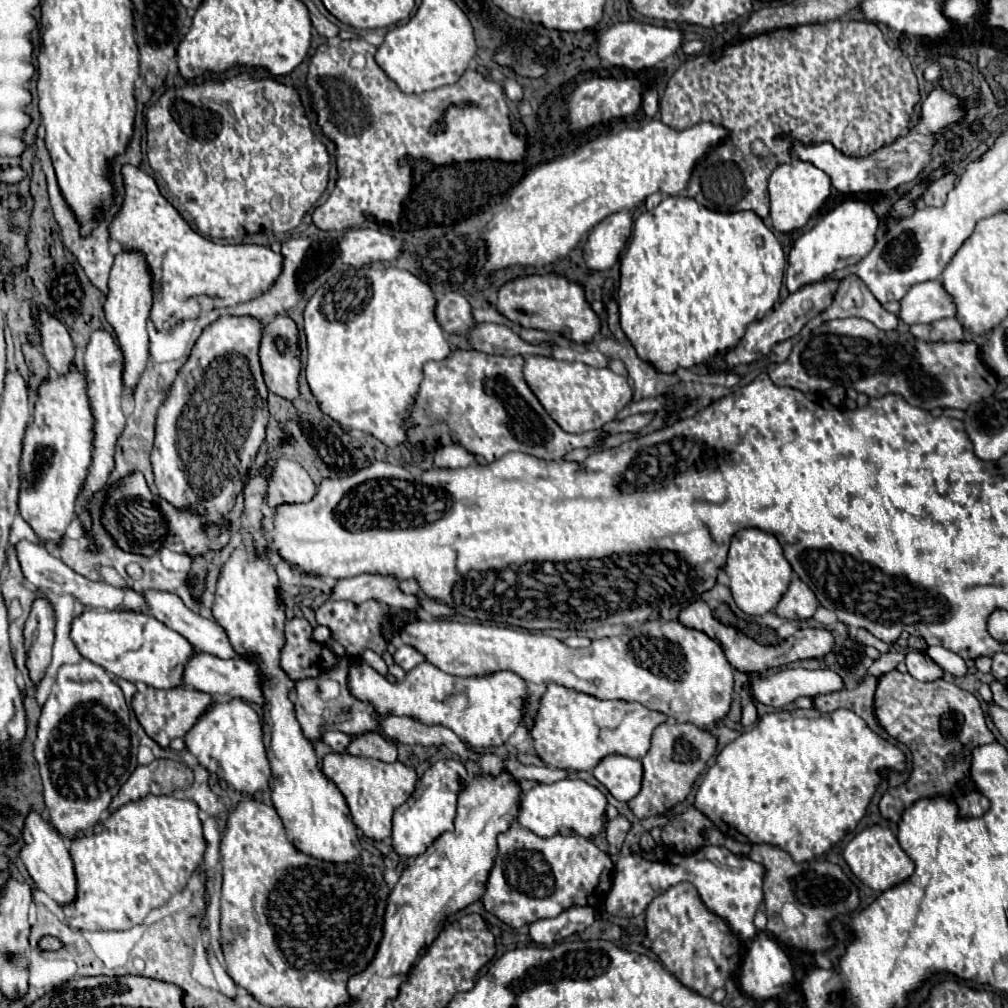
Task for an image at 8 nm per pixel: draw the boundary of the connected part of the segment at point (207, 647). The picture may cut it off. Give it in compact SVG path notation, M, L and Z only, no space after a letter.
M147 590L147 592L143 592L141 596L143 596L143 602L145 602L143 608L141 608L141 612L151 614L151 616L157 618L159 622L163 622L167 628L179 632L179 634L181 634L183 638L187 638L191 644L199 646L201 652L207 652L207 654L213 654L213 656L219 656L219 658L237 658L237 656L239 656L239 654L231 648L225 630L223 630L215 620L203 618L203 616L197 614L195 610L187 608L177 594L167 594L167 592L161 592L161 590Z

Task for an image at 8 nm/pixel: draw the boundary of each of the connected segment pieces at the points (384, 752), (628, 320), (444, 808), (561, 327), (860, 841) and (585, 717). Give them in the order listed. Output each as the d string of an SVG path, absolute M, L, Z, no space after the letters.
M365 732L365 734L355 736L351 740L351 744L345 748L345 754L377 758L383 762L395 762L397 760L395 744L385 740L379 732Z
M667 196L655 210L645 212L635 220L633 238L631 238L629 248L627 248L627 254L623 256L621 280L619 280L619 292L617 292L619 306L621 306L619 308L621 330L625 332L629 342L633 344L637 356L645 362L651 362L657 372L675 374L679 368L691 368L691 366L697 366L697 364L705 364L705 362L713 360L715 356L733 350L739 344L739 340L743 338L747 326L751 322L761 320L773 308L773 304L779 300L779 290L781 290L781 284L783 284L783 272L785 272L783 247L779 244L779 240L773 236L773 232L763 224L763 220L759 216L755 216L753 212L721 214L721 212L701 208L693 198Z
M447 758L447 760L437 760L431 764L425 774L419 780L417 790L411 794L411 798L399 806L393 814L393 850L401 856L419 856L439 834L451 832L453 830L453 820L455 820L455 810L457 810L457 796L463 790L465 784L461 780L467 780L467 770L461 760Z
M555 274L525 276L501 286L495 308L515 324L555 332L579 344L591 342L599 330L599 318L595 318L589 302L585 300L583 288Z
M873 826L873 828L867 828L867 830L859 832L847 844L847 848L843 852L843 858L849 864L851 872L863 884L867 884L869 888L873 888L875 892L883 892L883 890L889 890L891 886L903 884L915 872L913 860L907 858L907 854L903 852L903 848L899 846L895 834L889 828L881 828L881 826Z
M549 684L531 726L531 740L545 766L591 772L611 754L641 760L650 748L655 726L663 724L665 720L665 714L649 710L637 702L597 700L575 690L567 690L559 684Z

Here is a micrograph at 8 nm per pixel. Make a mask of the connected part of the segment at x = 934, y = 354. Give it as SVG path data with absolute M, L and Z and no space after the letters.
M863 318L823 322L793 346L787 362L769 364L767 370L777 386L791 386L803 392L853 386L871 398L893 392L923 410L945 406L965 410L969 404L991 396L997 386L995 374L977 358L975 342L925 344L909 332L883 332Z

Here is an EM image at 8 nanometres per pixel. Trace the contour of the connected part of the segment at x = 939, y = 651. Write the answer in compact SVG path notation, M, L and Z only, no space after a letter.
M943 646L929 648L927 654L929 654L929 656L931 656L943 670L947 670L947 672L951 672L951 674L955 674L955 676L963 676L963 674L967 672L967 664L965 664L965 660L963 660L959 654L949 652L949 650L943 648Z

